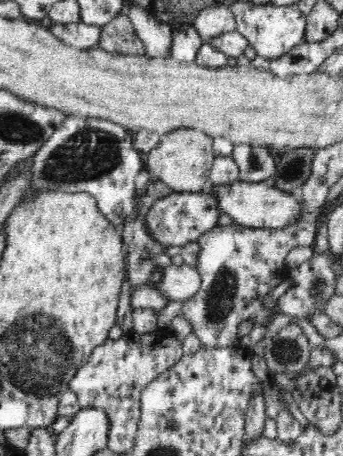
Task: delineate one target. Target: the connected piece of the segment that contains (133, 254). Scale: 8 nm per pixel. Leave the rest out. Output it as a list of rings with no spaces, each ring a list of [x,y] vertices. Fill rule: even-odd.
[[[128,221],[122,228],[123,241],[126,243],[126,251],[128,251],[128,259],[126,259],[126,275],[130,279],[132,285],[142,285],[142,283],[148,283],[150,281],[150,275],[152,271],[158,271],[162,267],[168,267],[174,259],[168,258],[168,255],[164,254],[165,247],[156,242],[152,238],[151,231],[148,231],[146,221]]]

